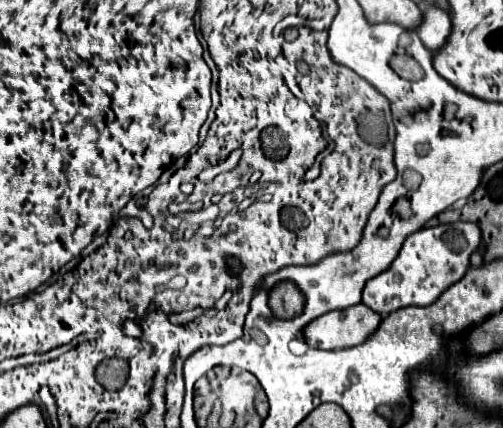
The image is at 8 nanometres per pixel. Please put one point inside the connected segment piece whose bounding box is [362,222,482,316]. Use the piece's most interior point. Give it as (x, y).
(431, 260)

